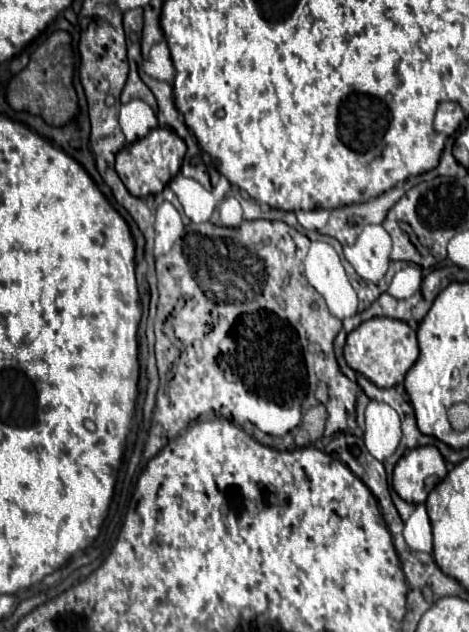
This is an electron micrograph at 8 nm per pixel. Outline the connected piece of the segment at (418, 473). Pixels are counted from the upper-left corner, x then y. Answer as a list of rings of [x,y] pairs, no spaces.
[[[420,446],[408,450],[394,466],[392,486],[398,496],[410,504],[426,500],[426,478],[436,474],[440,480],[446,478],[446,462],[436,446]]]

